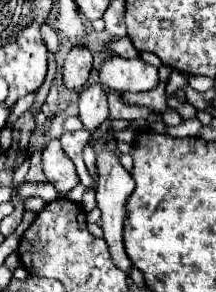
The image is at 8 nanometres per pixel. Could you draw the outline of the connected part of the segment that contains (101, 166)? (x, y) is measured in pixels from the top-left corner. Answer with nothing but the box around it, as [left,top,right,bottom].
[96,138,134,274]

